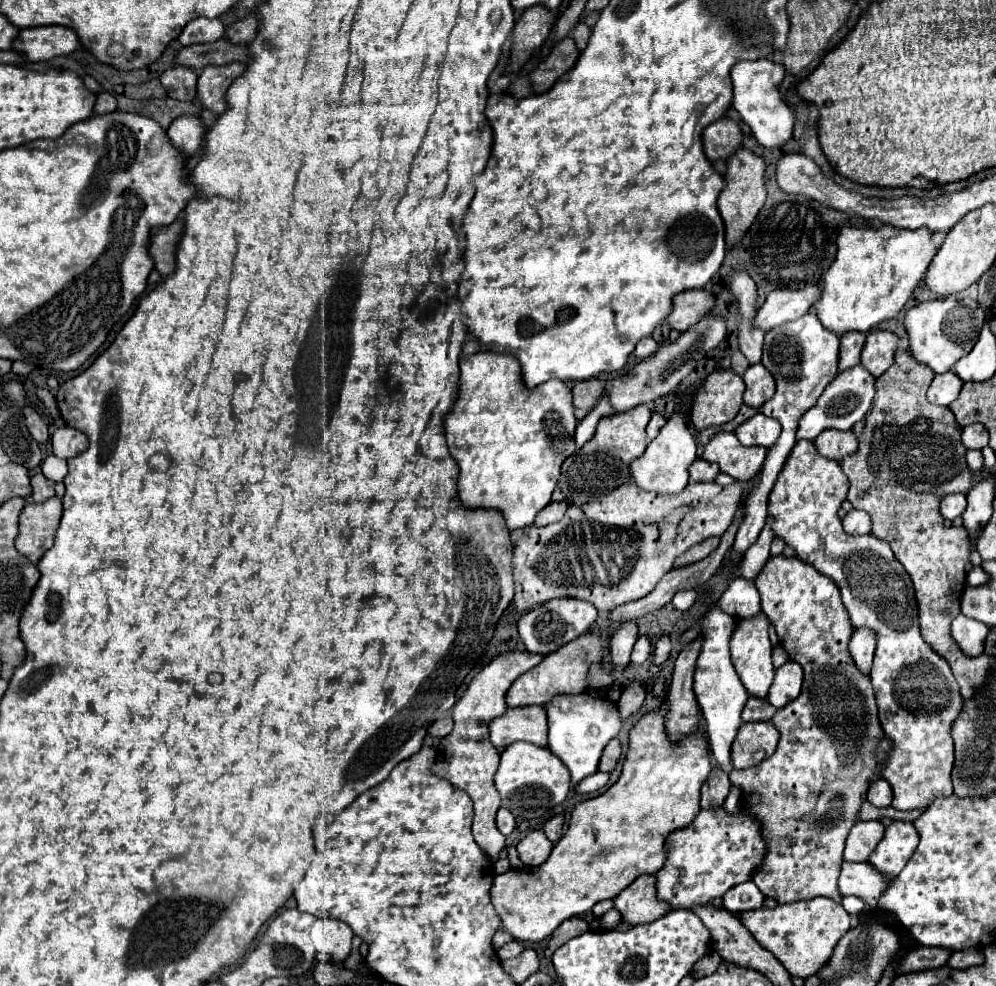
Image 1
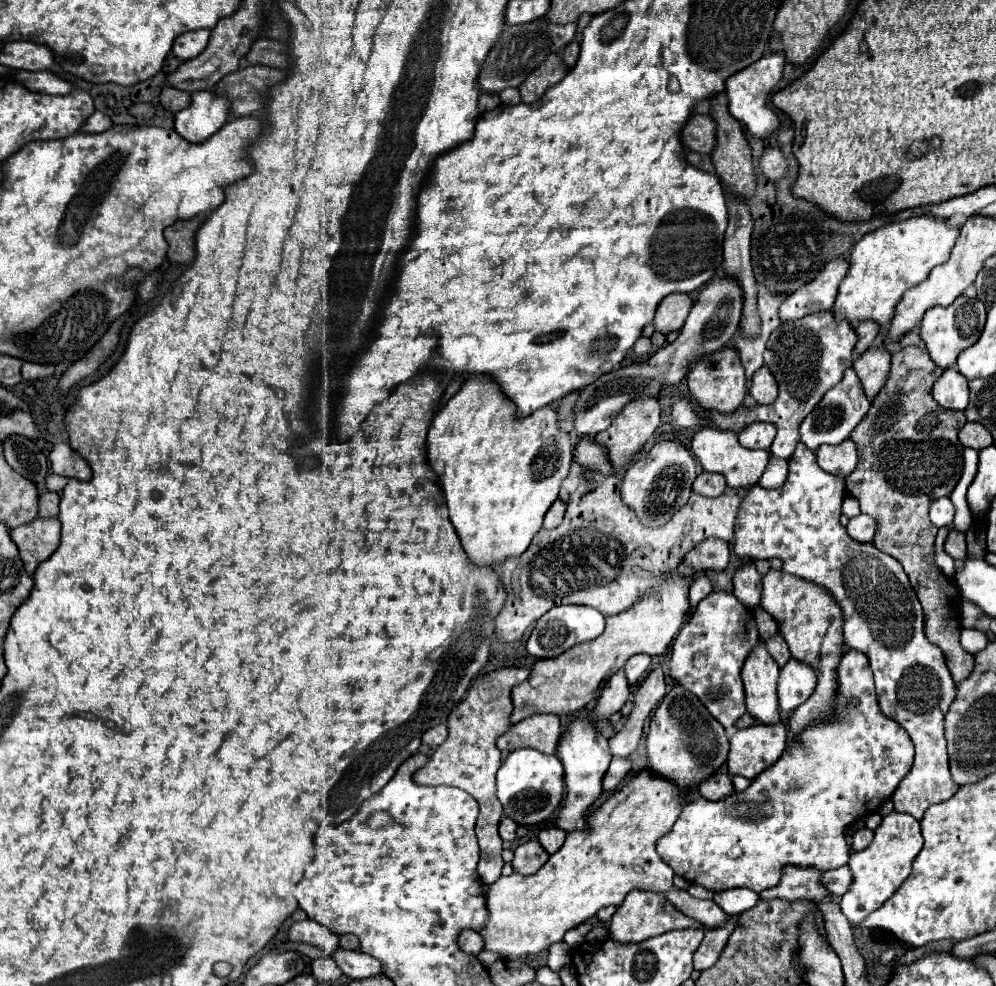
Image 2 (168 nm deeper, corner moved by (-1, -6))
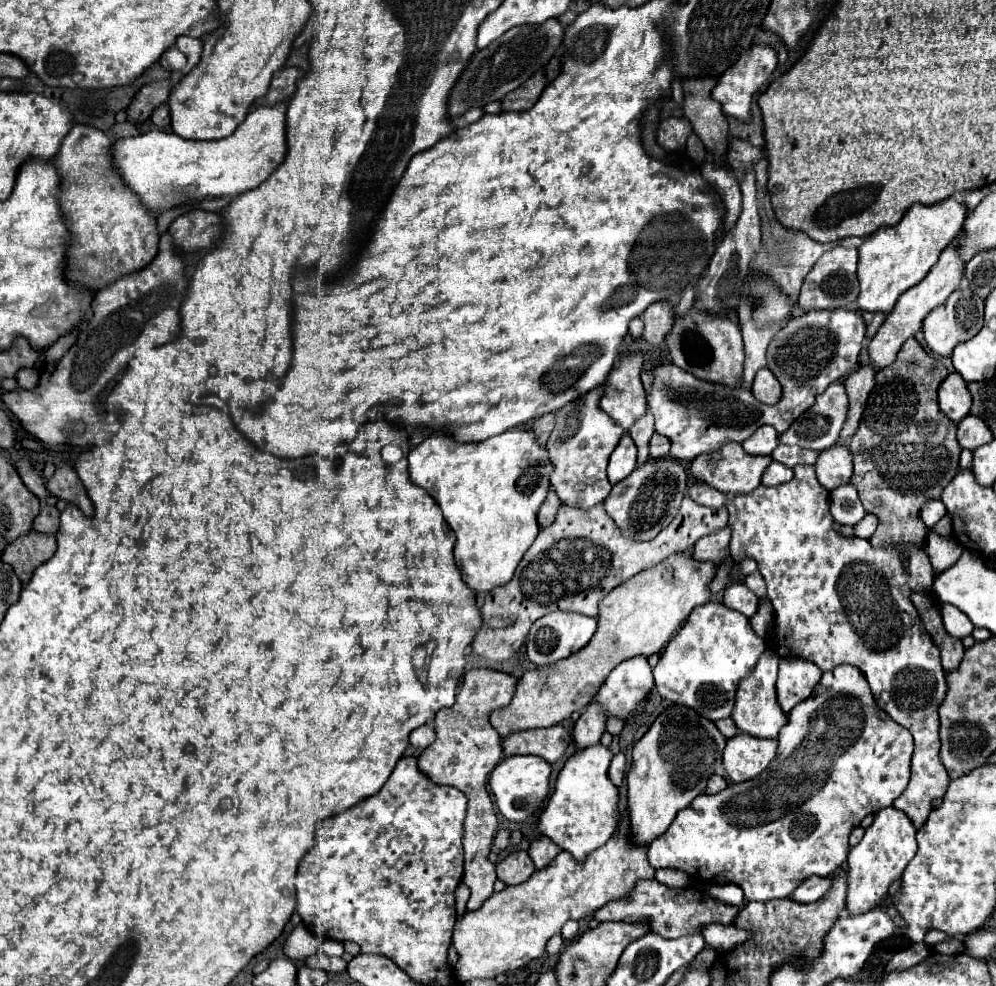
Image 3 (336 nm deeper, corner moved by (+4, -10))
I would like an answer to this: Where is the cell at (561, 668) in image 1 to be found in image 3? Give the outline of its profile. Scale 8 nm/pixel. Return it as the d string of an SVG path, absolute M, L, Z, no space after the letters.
M675 552L661 560L661 564L639 572L635 578L613 588L605 598L601 598L593 640L581 648L581 652L575 652L557 664L525 672L517 682L509 706L491 714L491 726L501 738L505 738L519 730L555 726L571 718L571 714L581 712L617 664L633 656L651 656L661 652L677 628L687 620L691 610L711 600L709 584L715 572L717 564L695 560L689 552Z

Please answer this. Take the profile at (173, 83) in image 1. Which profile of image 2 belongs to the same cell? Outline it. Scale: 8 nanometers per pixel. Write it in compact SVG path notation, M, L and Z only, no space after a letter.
M166 86L162 90L162 94L160 94L160 104L166 110L174 112L174 114L180 112L180 110L184 110L184 108L188 108L190 100L192 100L190 92L184 92L184 90L178 90L178 88L172 88L172 86Z

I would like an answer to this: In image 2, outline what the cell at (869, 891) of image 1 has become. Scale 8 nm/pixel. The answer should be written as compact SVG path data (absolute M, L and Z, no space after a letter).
M842 866L842 868L836 868L836 870L830 870L830 872L824 872L824 886L830 890L830 894L834 894L836 898L844 896L846 894L846 888L850 888L850 866Z

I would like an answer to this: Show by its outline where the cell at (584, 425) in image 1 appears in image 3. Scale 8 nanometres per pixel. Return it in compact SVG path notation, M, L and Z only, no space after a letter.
M623 434L621 442L617 444L617 448L611 454L609 460L609 482L617 484L621 478L627 478L631 474L631 470L635 470L635 442L631 440L629 434Z

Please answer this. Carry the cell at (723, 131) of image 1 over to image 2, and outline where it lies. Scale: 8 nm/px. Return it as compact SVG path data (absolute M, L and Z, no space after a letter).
M694 114L682 130L682 142L686 148L698 154L712 154L716 144L716 122L712 116Z

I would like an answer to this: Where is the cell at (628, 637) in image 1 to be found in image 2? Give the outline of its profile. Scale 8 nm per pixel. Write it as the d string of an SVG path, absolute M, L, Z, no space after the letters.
M618 670L616 674L612 674L606 680L602 694L600 694L600 702L594 708L592 718L594 720L610 718L614 712L618 712L624 706L628 696L630 696L630 692L628 692L628 684L626 684L626 674L622 670Z

